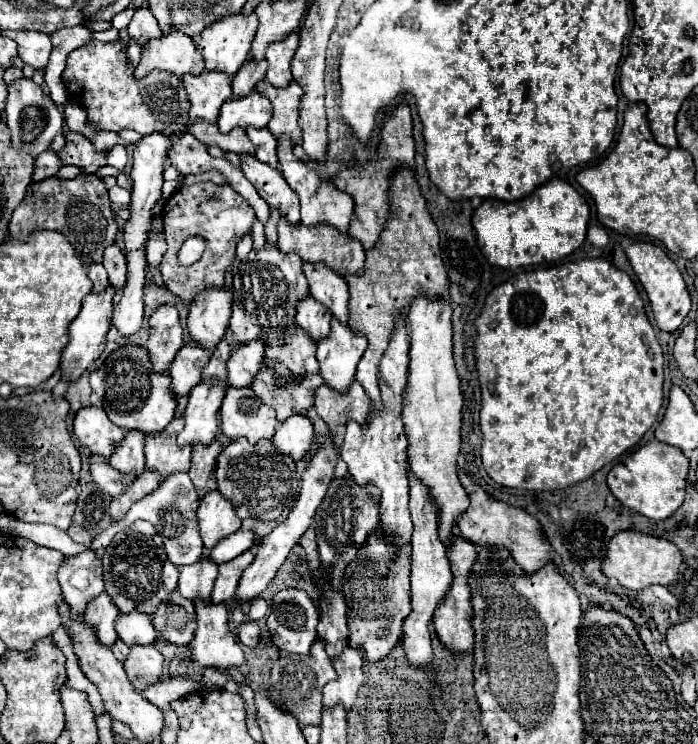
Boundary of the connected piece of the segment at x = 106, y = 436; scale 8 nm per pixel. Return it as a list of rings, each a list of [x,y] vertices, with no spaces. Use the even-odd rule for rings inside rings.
[[[86,406],[80,408],[74,416],[74,436],[92,454],[108,458],[114,450],[114,444],[122,440],[124,430],[112,424],[102,408]]]

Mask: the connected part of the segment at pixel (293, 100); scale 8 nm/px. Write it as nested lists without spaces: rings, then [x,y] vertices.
[[[262,78],[256,84],[256,90],[262,96],[266,96],[274,106],[272,120],[268,122],[270,132],[276,138],[280,138],[282,134],[288,134],[296,146],[302,144],[302,128],[298,124],[302,88],[294,80],[290,80],[290,84],[286,88],[274,88],[272,84],[268,84],[266,78]]]

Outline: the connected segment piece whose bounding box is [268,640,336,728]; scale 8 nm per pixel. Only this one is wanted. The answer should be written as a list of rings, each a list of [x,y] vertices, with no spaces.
[[[316,640],[314,642],[314,654],[308,654],[308,656],[286,654],[274,662],[270,682],[268,682],[268,692],[270,692],[270,698],[282,710],[286,710],[298,718],[300,728],[304,728],[308,724],[318,726],[320,712],[322,712],[322,688],[324,688],[324,684],[332,682],[334,678],[336,678],[336,670],[332,666],[332,660],[326,654],[324,642]]]

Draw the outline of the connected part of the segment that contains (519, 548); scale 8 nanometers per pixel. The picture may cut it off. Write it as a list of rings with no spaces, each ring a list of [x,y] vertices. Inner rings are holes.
[[[462,468],[458,470],[458,476],[460,476],[464,490],[468,492],[468,498],[470,498],[470,506],[458,516],[458,524],[456,524],[458,532],[466,540],[470,540],[476,546],[506,546],[506,548],[510,548],[514,560],[526,572],[534,572],[542,564],[552,562],[552,556],[544,542],[544,532],[540,530],[540,524],[530,514],[526,514],[522,508],[514,508],[506,502],[498,502],[492,496],[488,496],[484,492],[484,488],[480,488]]]

